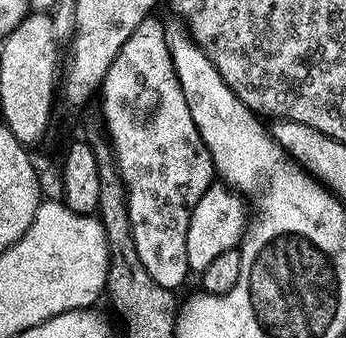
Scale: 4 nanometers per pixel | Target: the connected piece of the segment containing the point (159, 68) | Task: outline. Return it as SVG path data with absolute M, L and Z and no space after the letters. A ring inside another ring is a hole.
M155 18L143 20L111 62L99 90L99 114L105 120L109 142L113 144L113 158L117 161L117 168L129 194L129 216L139 261L143 261L143 269L151 273L160 287L174 289L184 281L185 275L190 274L187 265L187 225L191 225L191 213L195 205L199 205L199 197L203 197L203 193L207 193L215 181L215 170L211 153L201 140L195 118L188 108L187 97L181 88L169 51L167 28Z

